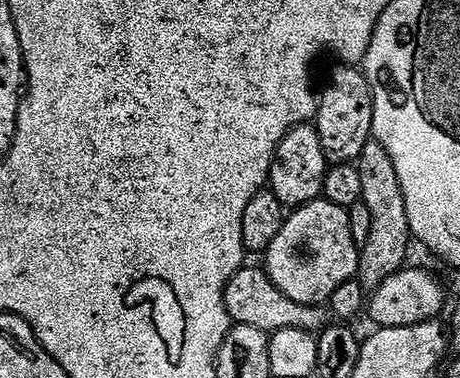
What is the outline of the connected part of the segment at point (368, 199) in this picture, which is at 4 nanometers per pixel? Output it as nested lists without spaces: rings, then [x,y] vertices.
[[[370,140],[356,162],[362,183],[361,204],[368,207],[372,215],[372,231],[360,249],[360,277],[367,290],[373,291],[392,275],[396,275],[407,264],[406,252],[412,246],[408,227],[408,207],[404,207],[404,191],[396,175],[396,167],[388,151],[379,141]]]

